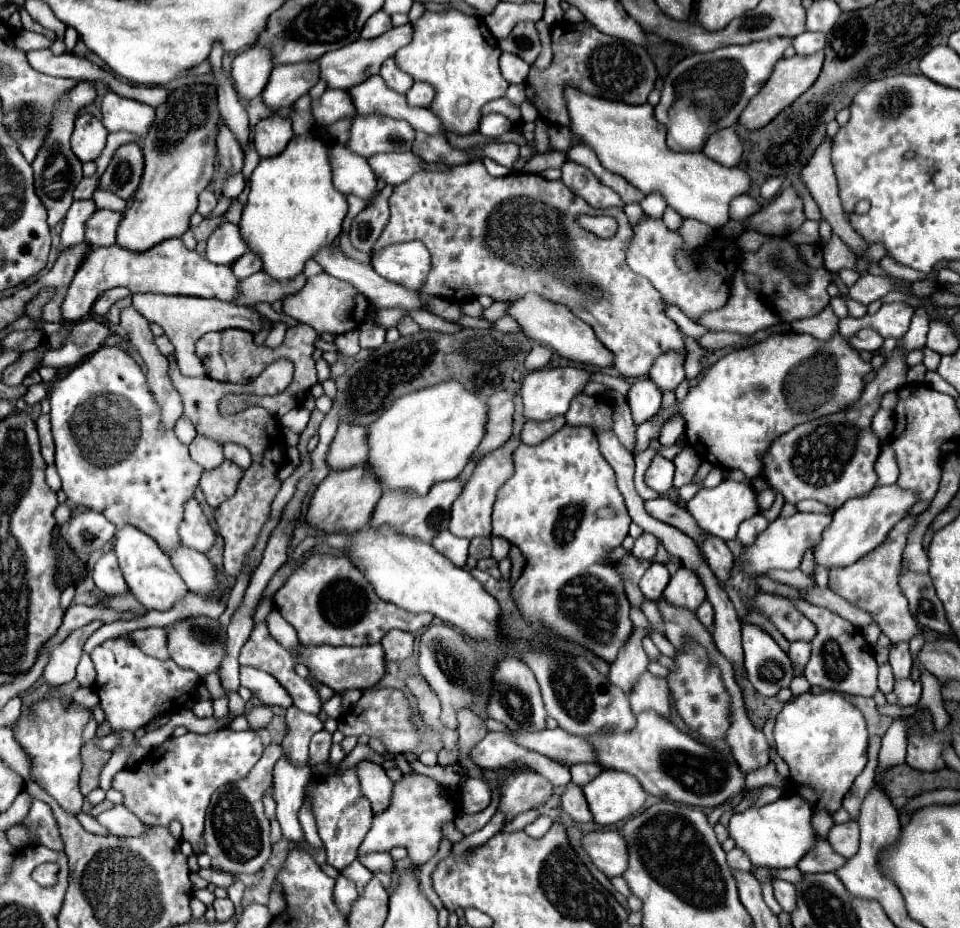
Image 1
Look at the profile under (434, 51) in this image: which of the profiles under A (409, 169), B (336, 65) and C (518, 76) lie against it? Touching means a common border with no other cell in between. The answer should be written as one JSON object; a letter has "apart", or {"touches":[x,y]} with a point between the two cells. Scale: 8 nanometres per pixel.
{"A":"apart","B":{"touches":[406,43]},"C":{"touches":[500,69]}}

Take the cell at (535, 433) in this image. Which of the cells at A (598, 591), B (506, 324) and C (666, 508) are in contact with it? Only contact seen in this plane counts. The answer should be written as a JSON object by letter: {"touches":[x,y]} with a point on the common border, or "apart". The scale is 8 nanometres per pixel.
{"A":{"touches":[544,439]},"B":"apart","C":"apart"}

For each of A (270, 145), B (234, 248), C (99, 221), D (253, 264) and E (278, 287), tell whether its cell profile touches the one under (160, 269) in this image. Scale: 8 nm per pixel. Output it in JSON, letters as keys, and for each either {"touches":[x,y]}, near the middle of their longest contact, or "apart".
{"A":"apart","B":{"touches":[216,263]},"C":{"touches":[104,246]},"D":{"touches":[235,273]},"E":{"touches":[239,291]}}

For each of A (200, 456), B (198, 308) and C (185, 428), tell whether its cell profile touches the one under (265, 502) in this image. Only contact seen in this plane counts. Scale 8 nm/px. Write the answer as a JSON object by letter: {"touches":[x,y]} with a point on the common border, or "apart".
{"A":{"touches":[211,437]},"B":{"touches":[186,375]},"C":{"touches":[191,421]}}

